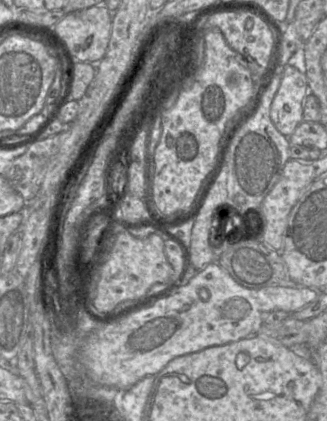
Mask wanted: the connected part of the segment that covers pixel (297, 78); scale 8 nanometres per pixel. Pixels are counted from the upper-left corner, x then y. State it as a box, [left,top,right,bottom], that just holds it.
[270,65,308,137]

